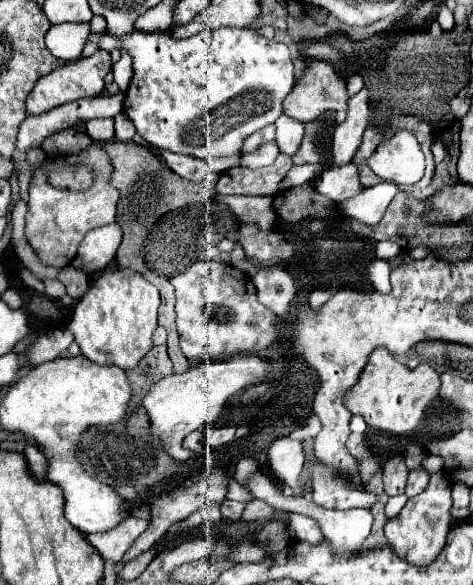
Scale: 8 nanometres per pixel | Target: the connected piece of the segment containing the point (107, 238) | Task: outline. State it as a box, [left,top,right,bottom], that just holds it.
[78,223,122,273]

